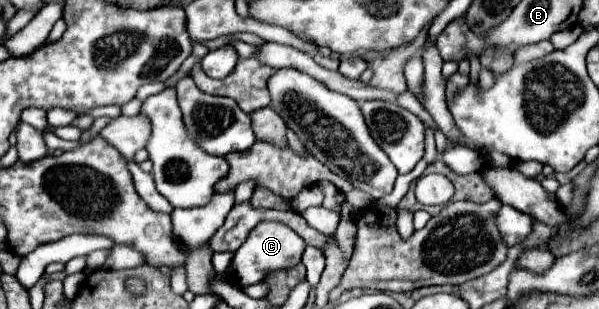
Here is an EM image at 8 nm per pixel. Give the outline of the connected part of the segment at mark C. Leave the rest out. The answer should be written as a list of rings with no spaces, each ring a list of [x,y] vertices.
[[[260,222],[248,236],[248,240],[236,250],[234,260],[232,260],[232,276],[238,278],[240,286],[250,286],[258,284],[266,278],[268,272],[278,272],[278,270],[288,270],[296,266],[302,260],[302,252],[306,248],[306,242],[294,234],[284,224],[278,222]]]

